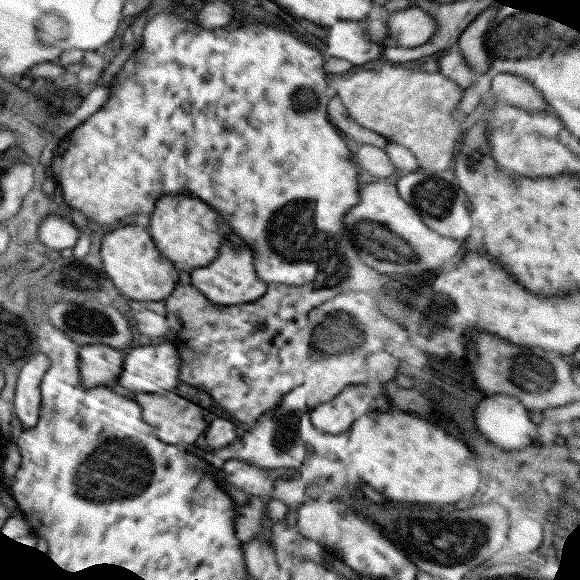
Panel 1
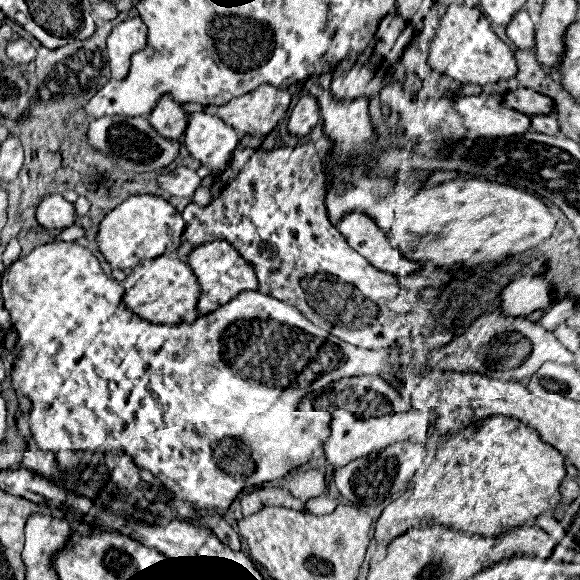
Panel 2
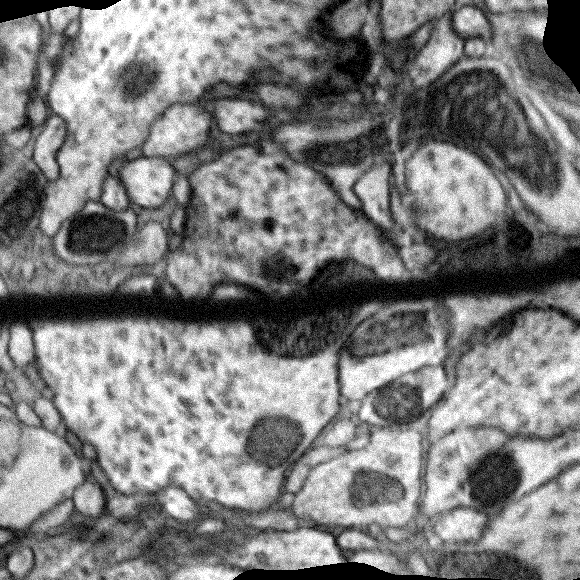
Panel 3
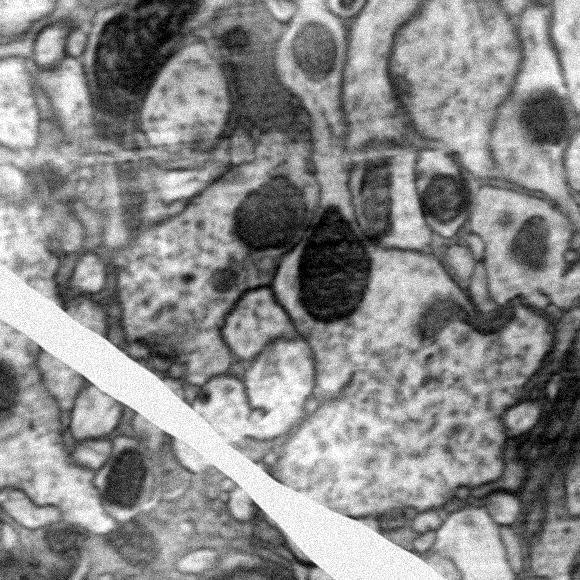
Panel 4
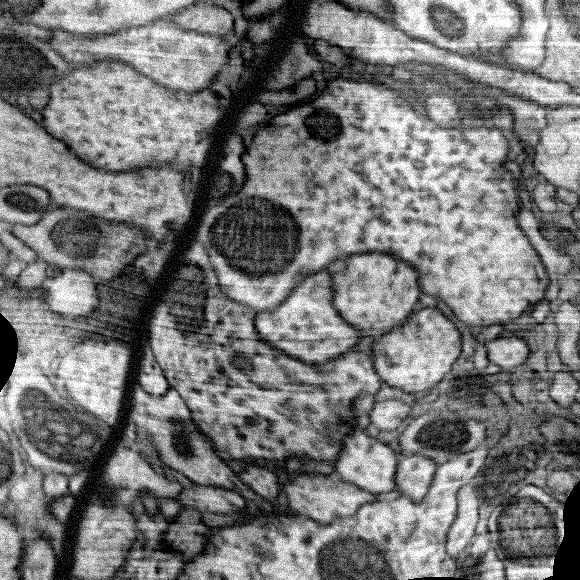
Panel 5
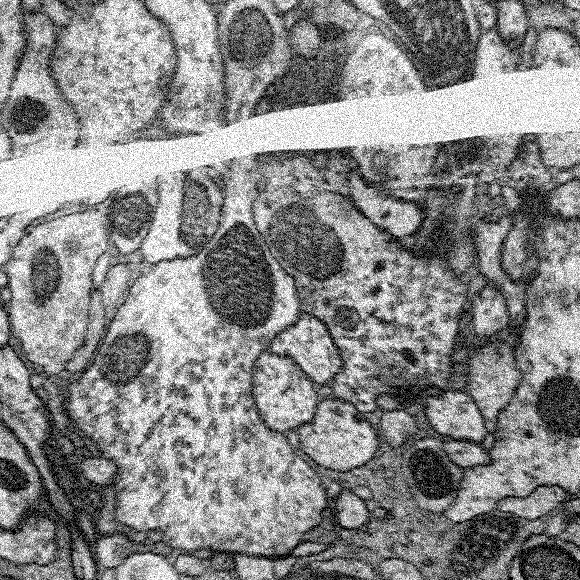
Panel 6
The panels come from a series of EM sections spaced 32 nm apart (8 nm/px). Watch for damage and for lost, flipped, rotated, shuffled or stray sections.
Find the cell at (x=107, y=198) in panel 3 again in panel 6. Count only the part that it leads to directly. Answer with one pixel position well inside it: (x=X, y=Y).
(x=464, y=453)

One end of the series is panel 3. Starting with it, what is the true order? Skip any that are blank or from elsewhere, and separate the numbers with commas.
3, 4, 6, 2, 5, 1

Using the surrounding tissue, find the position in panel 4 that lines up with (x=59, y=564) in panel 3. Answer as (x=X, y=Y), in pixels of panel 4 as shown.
(x=556, y=554)

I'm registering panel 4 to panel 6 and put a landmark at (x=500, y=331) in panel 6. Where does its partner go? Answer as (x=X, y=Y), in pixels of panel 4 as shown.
(x=79, y=287)

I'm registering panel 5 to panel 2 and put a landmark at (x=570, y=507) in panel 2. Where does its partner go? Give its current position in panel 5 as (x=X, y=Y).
(x=35, y=80)

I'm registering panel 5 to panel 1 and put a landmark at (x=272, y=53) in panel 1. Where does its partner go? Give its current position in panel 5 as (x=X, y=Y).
(x=374, y=110)

